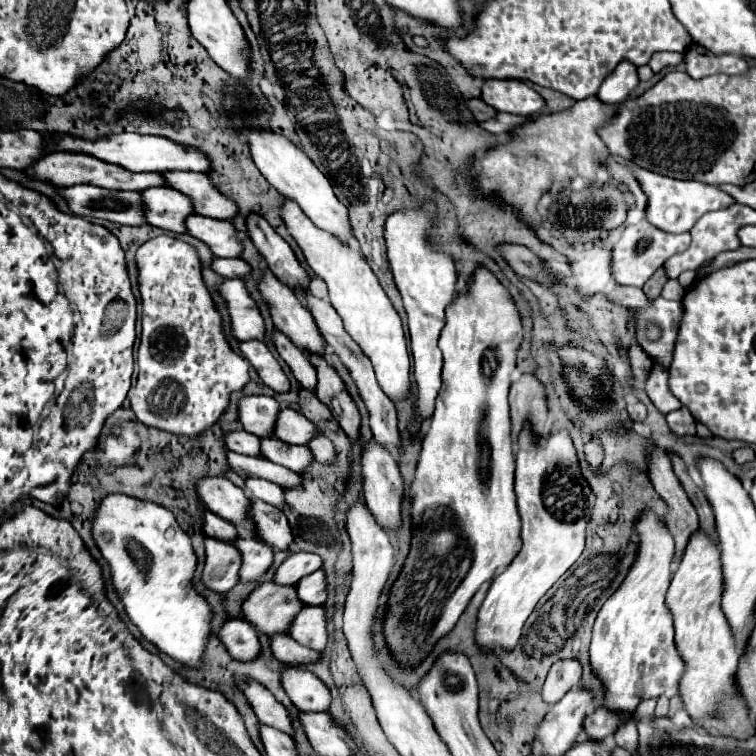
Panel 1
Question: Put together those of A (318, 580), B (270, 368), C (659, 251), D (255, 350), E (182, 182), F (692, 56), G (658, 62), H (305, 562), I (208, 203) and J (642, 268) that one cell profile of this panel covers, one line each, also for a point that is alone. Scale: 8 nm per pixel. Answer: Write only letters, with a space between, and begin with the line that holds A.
A
B D
C J
E I
F
G
H

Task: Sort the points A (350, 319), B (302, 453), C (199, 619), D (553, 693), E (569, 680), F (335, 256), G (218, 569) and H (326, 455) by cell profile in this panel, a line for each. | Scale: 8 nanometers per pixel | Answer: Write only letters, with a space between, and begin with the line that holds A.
A F
B
C
D E
G
H

